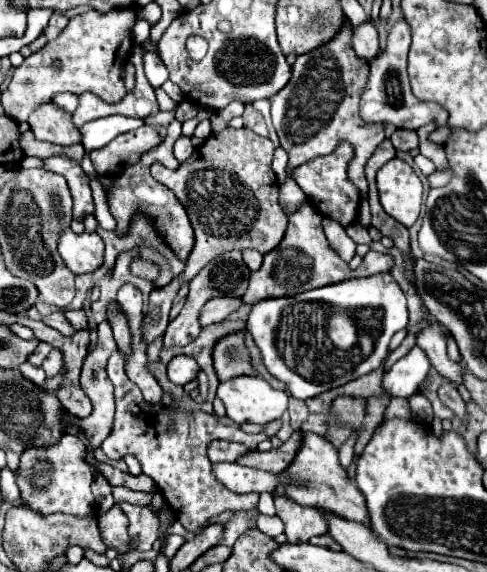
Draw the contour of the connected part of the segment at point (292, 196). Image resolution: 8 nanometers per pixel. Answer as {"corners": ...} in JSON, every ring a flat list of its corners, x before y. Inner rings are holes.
{"corners":[[288,177,286,183,280,185,280,205,284,207,286,213,292,213,296,209,296,205,302,203,302,201,306,201,304,191,300,191,300,187,294,185,292,179]]}

